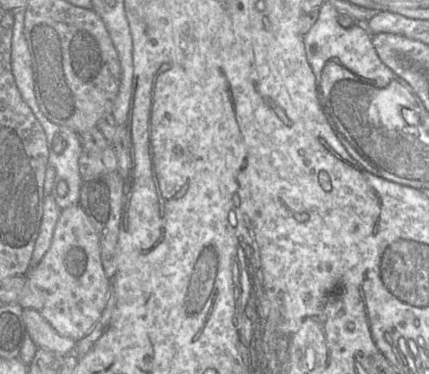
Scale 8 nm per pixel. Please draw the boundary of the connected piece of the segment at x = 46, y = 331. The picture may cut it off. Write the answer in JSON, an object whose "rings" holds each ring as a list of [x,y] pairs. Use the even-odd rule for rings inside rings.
{"rings":[[[24,309],[23,320],[26,334],[38,348],[43,348],[61,355],[74,353],[76,341],[58,334],[50,323],[35,309]]]}

